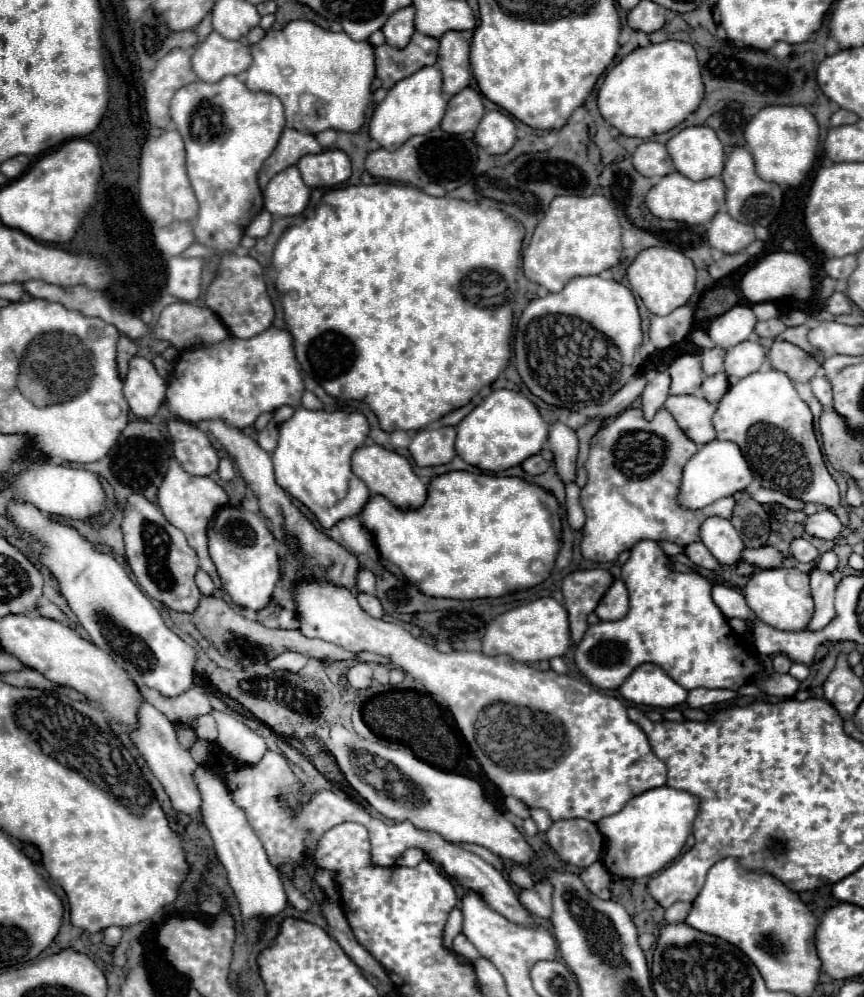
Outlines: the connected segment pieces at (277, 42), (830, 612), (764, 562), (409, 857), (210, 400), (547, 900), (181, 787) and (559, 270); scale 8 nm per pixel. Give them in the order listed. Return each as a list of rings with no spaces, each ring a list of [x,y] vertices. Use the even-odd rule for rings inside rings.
[[[290,21],[280,31],[268,31],[266,37],[252,47],[252,65],[246,71],[246,87],[250,91],[262,91],[276,95],[284,103],[286,123],[298,131],[320,133],[326,129],[338,131],[358,131],[364,123],[364,111],[372,97],[372,81],[374,81],[374,49],[368,41],[354,41],[344,31],[332,33],[310,21]],[[304,97],[312,97],[322,105],[318,113],[316,107],[304,103]]]
[[[812,569],[810,571],[810,591],[812,591],[816,611],[814,611],[806,629],[822,631],[834,617],[834,591],[836,591],[834,575]]]
[[[764,545],[762,549],[744,549],[738,563],[750,563],[750,565],[760,565],[764,569],[772,569],[772,567],[778,567],[782,559],[784,555],[780,551]]]
[[[406,849],[406,851],[396,859],[396,865],[400,865],[400,867],[414,867],[414,865],[418,865],[422,859],[424,859],[424,853],[422,853],[420,849]]]
[[[270,327],[266,329],[266,333],[260,333],[258,337],[246,341],[238,337],[230,337],[228,341],[222,341],[214,347],[200,347],[180,353],[174,367],[174,379],[170,381],[166,391],[166,403],[168,409],[182,421],[198,423],[202,419],[224,419],[226,423],[244,429],[254,425],[260,413],[276,411],[282,405],[298,407],[302,391],[304,391],[304,383],[300,377],[300,365],[294,357],[292,337],[288,331]]]
[[[538,879],[534,887],[522,889],[518,893],[518,901],[536,917],[548,919],[552,915],[552,891],[554,887],[546,879]]]
[[[142,703],[140,711],[138,711],[138,719],[140,719],[140,727],[136,731],[130,731],[130,739],[138,747],[140,755],[146,759],[148,769],[162,783],[172,807],[178,813],[194,819],[196,823],[202,823],[202,799],[200,799],[200,793],[198,793],[194,777],[192,777],[198,763],[192,759],[190,751],[182,749],[172,721],[164,713],[160,713],[156,707],[152,707],[150,703]]]
[[[560,195],[554,197],[544,219],[536,225],[530,245],[522,253],[522,269],[530,281],[546,287],[548,291],[562,291],[574,277],[598,275],[618,265],[620,255],[620,223],[610,201],[604,195]]]

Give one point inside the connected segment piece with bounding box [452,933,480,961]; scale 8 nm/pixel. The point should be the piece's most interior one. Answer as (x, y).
(461, 945)

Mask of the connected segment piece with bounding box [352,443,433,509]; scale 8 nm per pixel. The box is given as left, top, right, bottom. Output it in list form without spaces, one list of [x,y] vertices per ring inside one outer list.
[[[364,443],[352,455],[352,471],[358,475],[372,495],[384,495],[388,501],[398,505],[400,509],[416,509],[427,497],[427,485],[433,478],[427,477],[427,483],[412,471],[412,465],[406,457],[400,457],[394,451],[388,451],[376,443]]]

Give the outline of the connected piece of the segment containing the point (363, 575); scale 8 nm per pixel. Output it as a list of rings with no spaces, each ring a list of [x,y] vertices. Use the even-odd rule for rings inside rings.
[[[362,569],[358,575],[356,575],[356,591],[364,591],[364,593],[372,593],[374,589],[374,575],[366,569]]]

